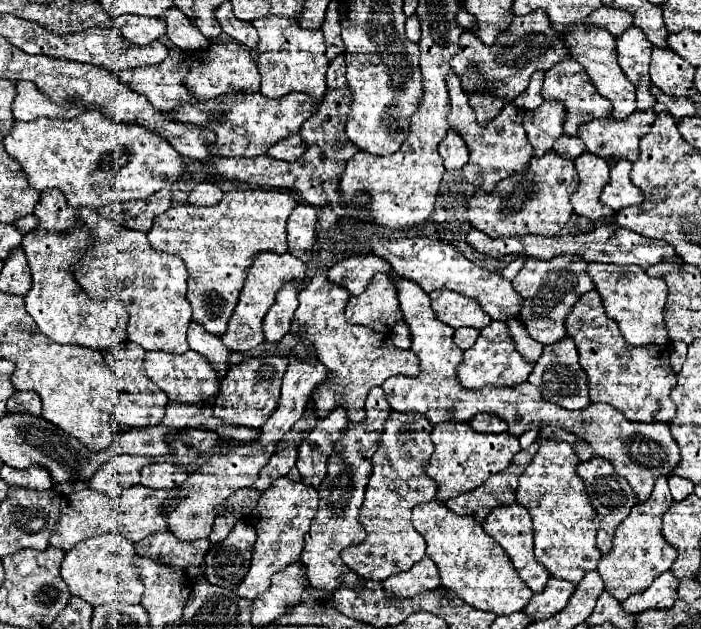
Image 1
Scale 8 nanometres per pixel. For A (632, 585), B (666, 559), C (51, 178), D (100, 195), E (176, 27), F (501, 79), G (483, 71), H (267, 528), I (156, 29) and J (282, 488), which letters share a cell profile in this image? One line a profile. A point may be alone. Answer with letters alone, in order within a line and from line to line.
A B
C D
E
F G
H J
I

